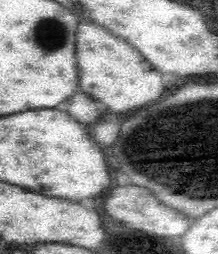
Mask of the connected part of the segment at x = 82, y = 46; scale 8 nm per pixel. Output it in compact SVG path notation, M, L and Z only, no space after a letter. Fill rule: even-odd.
M80 20L76 32L76 66L78 66L78 86L86 94L104 102L112 112L126 112L156 100L162 92L160 74L140 53L126 41L108 32L103 26Z

